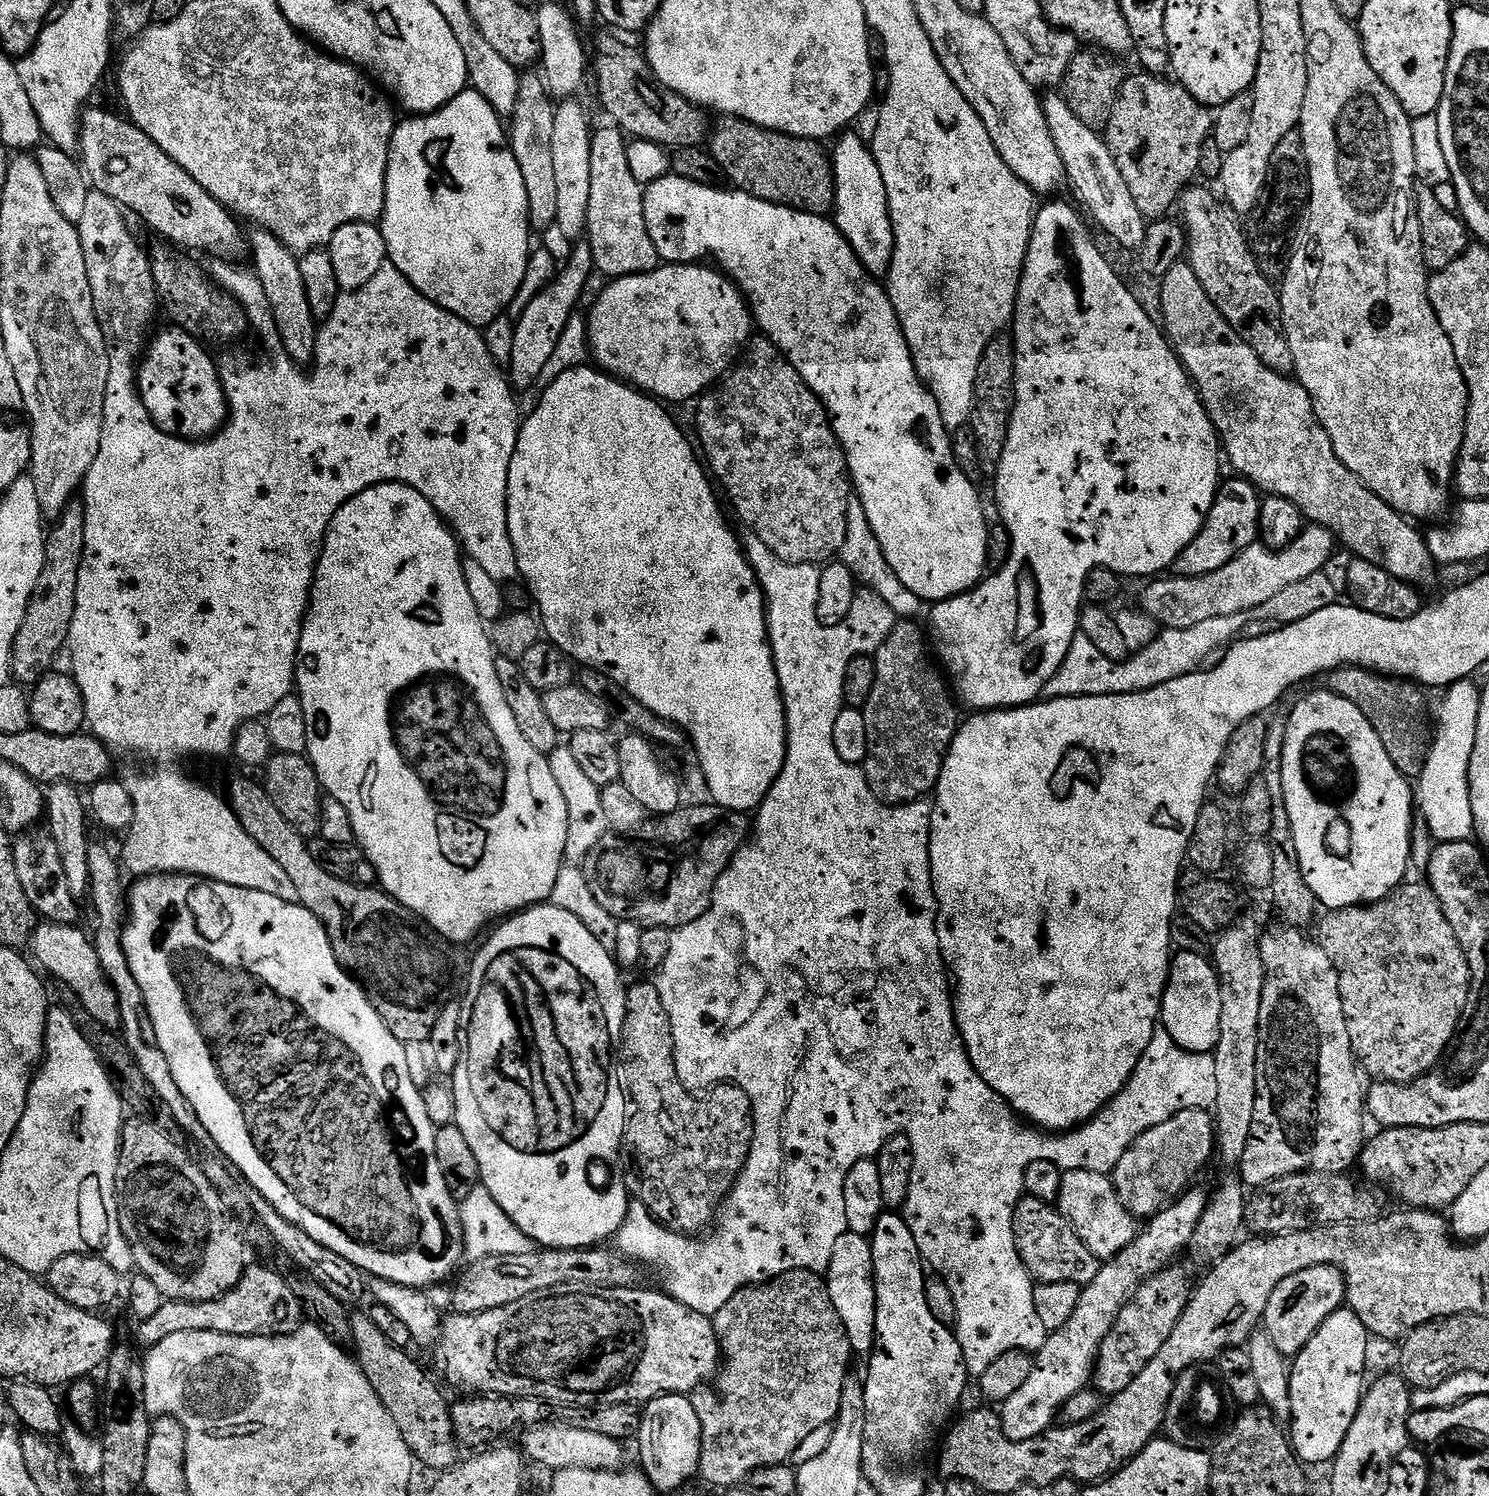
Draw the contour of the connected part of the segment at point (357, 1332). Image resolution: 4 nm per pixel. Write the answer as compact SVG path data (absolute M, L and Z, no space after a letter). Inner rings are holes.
M364 1310L353 1315L350 1344L356 1347L356 1363L366 1374L370 1386L374 1386L374 1394L378 1394L382 1406L390 1410L390 1418L394 1418L394 1426L402 1430L402 1438L406 1438L406 1446L410 1446L413 1457L419 1463L421 1460L426 1467L433 1468L436 1474L456 1467L461 1459L461 1449L452 1431L450 1400L440 1393L439 1386L420 1369L419 1362L411 1356L413 1353L394 1346L394 1342L390 1342L390 1338L386 1338L386 1334L374 1326Z

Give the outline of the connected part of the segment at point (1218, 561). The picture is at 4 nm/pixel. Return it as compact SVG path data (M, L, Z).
M1225 479L1221 483L1212 509L1209 510L1202 530L1194 538L1194 542L1190 542L1190 546L1186 546L1182 554L1178 554L1174 565L1176 576L1191 578L1202 574L1214 574L1214 570L1222 570L1226 562L1230 562L1235 556L1242 554L1242 550L1257 543L1260 530L1261 493L1251 480L1231 479Z

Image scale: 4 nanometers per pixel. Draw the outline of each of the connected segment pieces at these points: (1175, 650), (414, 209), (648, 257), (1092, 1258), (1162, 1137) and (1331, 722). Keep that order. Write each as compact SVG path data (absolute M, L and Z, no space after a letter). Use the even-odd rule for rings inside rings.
M1239 612L1222 618L1206 618L1206 622L1189 628L1164 628L1158 632L1154 642L1140 652L1129 655L1124 661L1111 661L1089 638L1078 634L1062 666L1058 666L1054 678L1046 682L1043 695L1049 700L1057 700L1079 696L1130 694L1157 688L1162 686L1162 682L1170 682L1174 678L1182 678L1197 671L1203 665L1200 664L1203 660L1210 659L1212 655L1215 657L1221 650L1227 649L1243 633L1240 631L1247 626L1248 619L1249 613Z
M475 90L459 92L439 112L416 114L408 119L412 120L401 119L397 123L395 134L392 135L388 169L386 170L386 206L383 216L378 221L380 233L384 235L384 241L388 247L388 260L423 296L430 298L450 314L454 314L465 320L466 323L483 330L490 322L505 315L507 308L512 305L514 294L518 294L518 286L522 286L522 278L526 278L526 266L530 255L526 182L522 178L522 170L518 170L518 162L512 153L510 136L504 133L505 121L500 113L492 107L492 103L481 92Z
M597 127L592 133L593 154L590 169L591 189L586 240L592 246L592 263L599 275L601 272L602 275L608 276L607 278L641 276L661 267L662 261L654 242L650 242L650 230L646 230L645 185L639 184L634 178L634 174L630 174L629 141L620 128L609 127Z
M1025 1195L1016 1203L1014 1210L1014 1242L1022 1262L1033 1281L1074 1282L1081 1286L1089 1284L1098 1274L1101 1261L1078 1238L1076 1231L1066 1222L1059 1207L1042 1202L1038 1198Z
M1191 1108L1174 1114L1174 1118L1143 1132L1126 1154L1120 1156L1118 1166L1110 1174L1118 1198L1137 1218L1155 1216L1160 1209L1184 1195L1195 1181L1192 1179L1203 1170L1204 1163L1214 1156L1217 1144L1214 1116L1209 1109Z
M1321 690L1304 696L1292 708L1292 713L1286 719L1284 729L1284 749L1282 750L1282 790L1286 810L1290 814L1290 826L1294 830L1294 846L1298 846L1298 862L1302 866L1302 878L1306 878L1306 886L1310 886L1317 901L1325 909L1355 908L1376 904L1379 900L1385 900L1396 888L1405 883L1409 875L1409 860L1411 858L1412 825L1414 817L1414 788L1410 781L1404 777L1390 762L1390 754L1386 754L1386 746L1382 746L1382 738L1370 726L1366 714L1354 706L1354 702L1346 702L1337 692Z

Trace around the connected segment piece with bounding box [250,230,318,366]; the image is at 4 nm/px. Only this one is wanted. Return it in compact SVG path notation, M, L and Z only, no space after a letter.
M263 230L253 231L250 244L256 249L252 254L256 258L254 271L262 282L262 290L268 299L271 323L276 324L276 332L284 343L283 351L289 360L297 366L311 365L316 354L316 333L318 317L310 310L306 302L306 286L302 282L302 270L297 253L290 251L274 234Z

